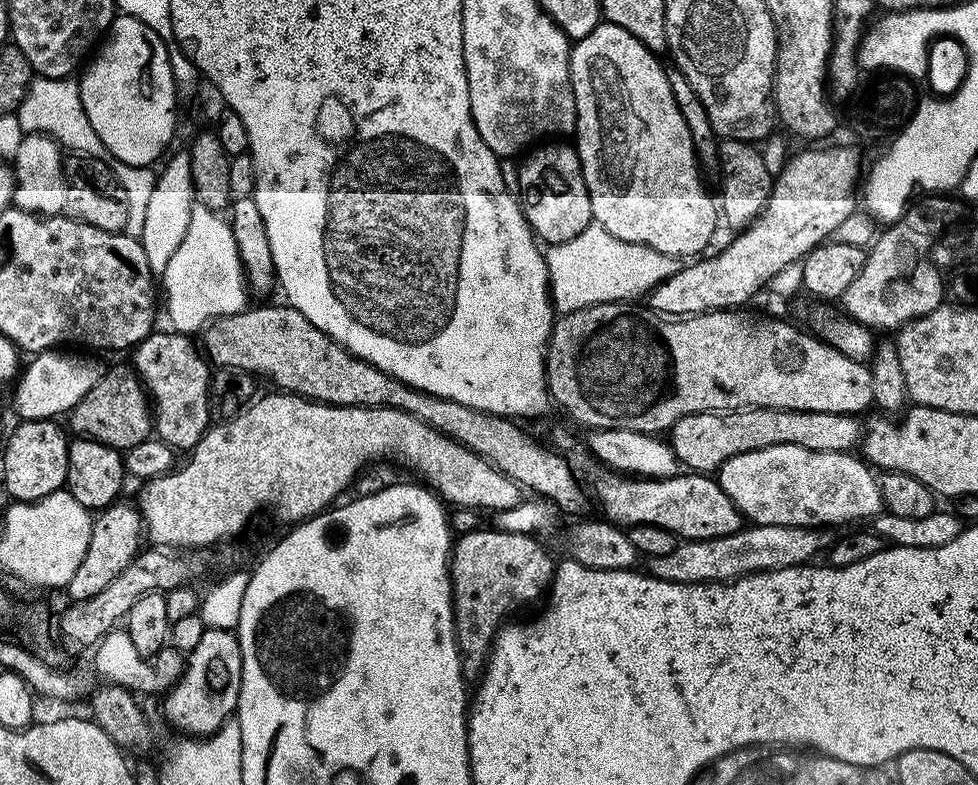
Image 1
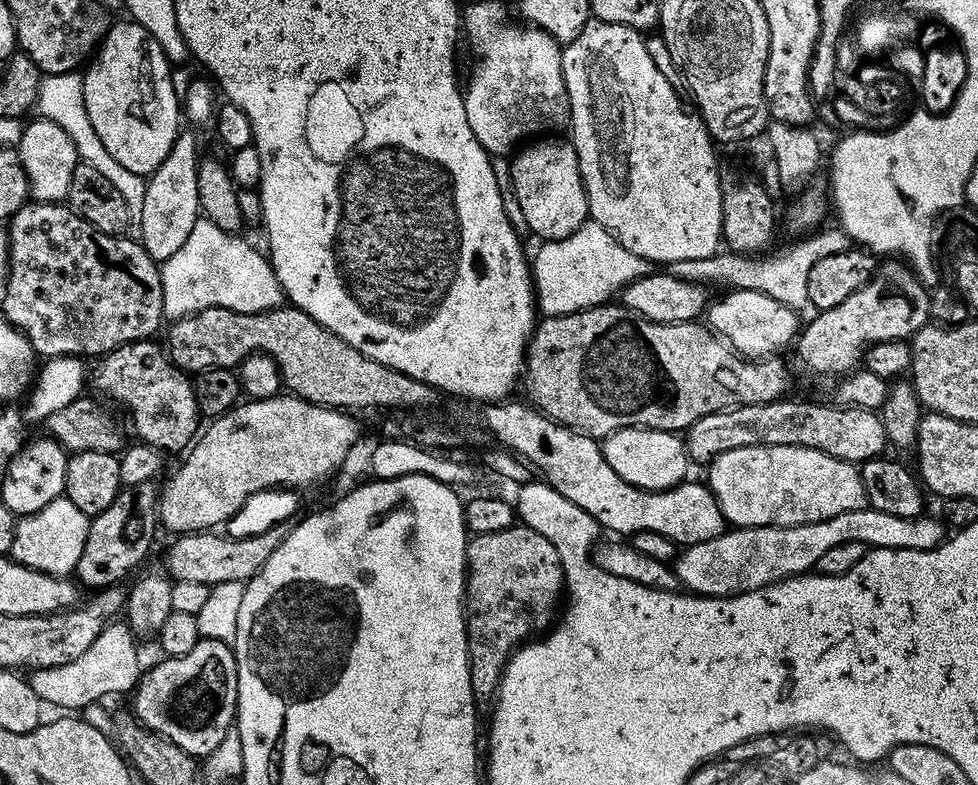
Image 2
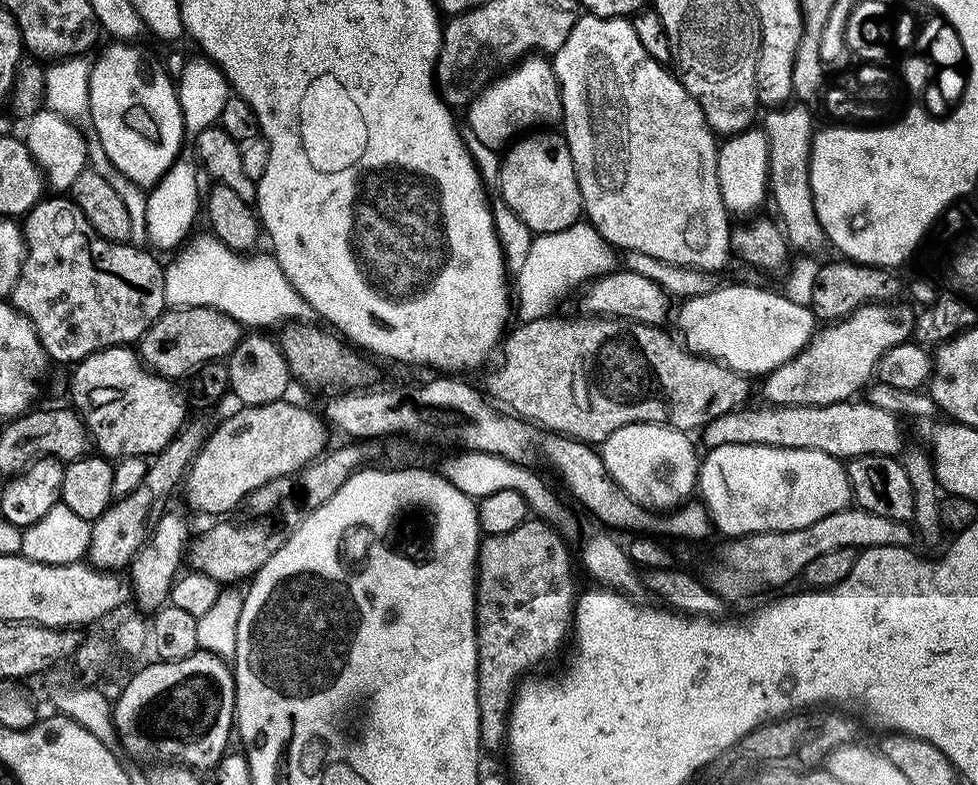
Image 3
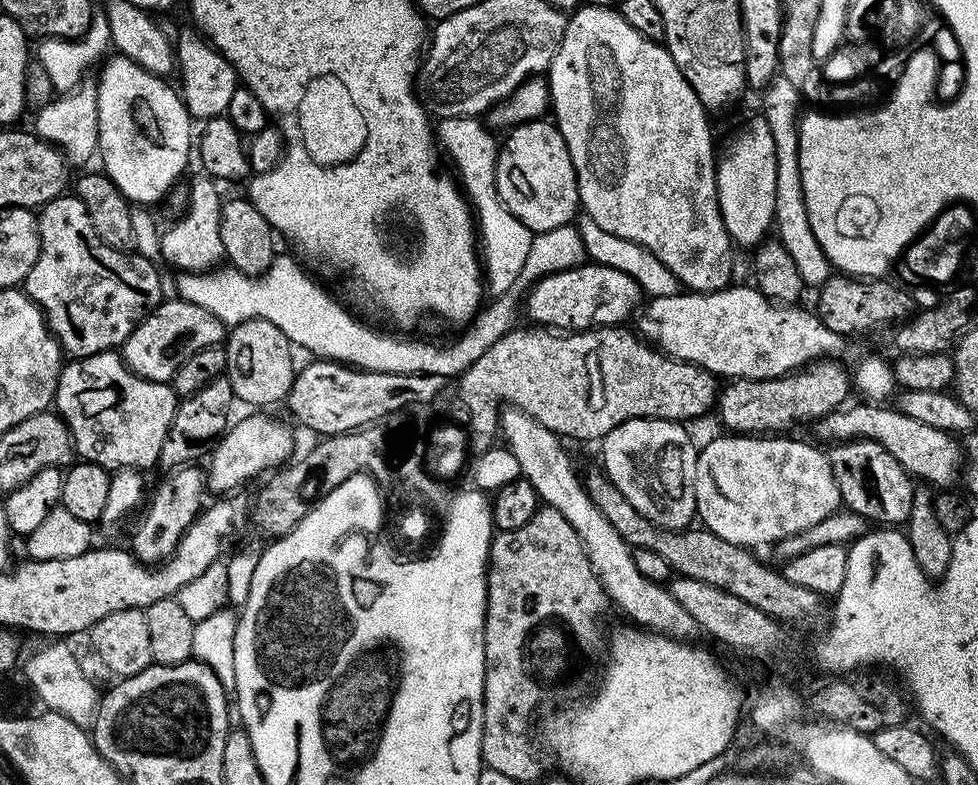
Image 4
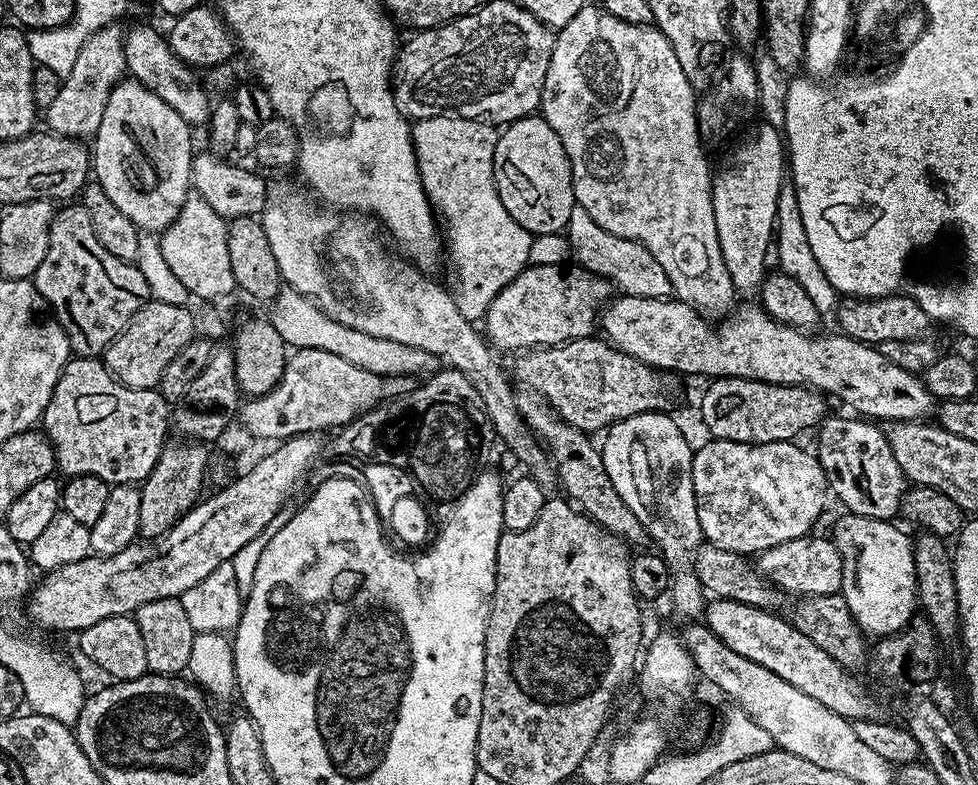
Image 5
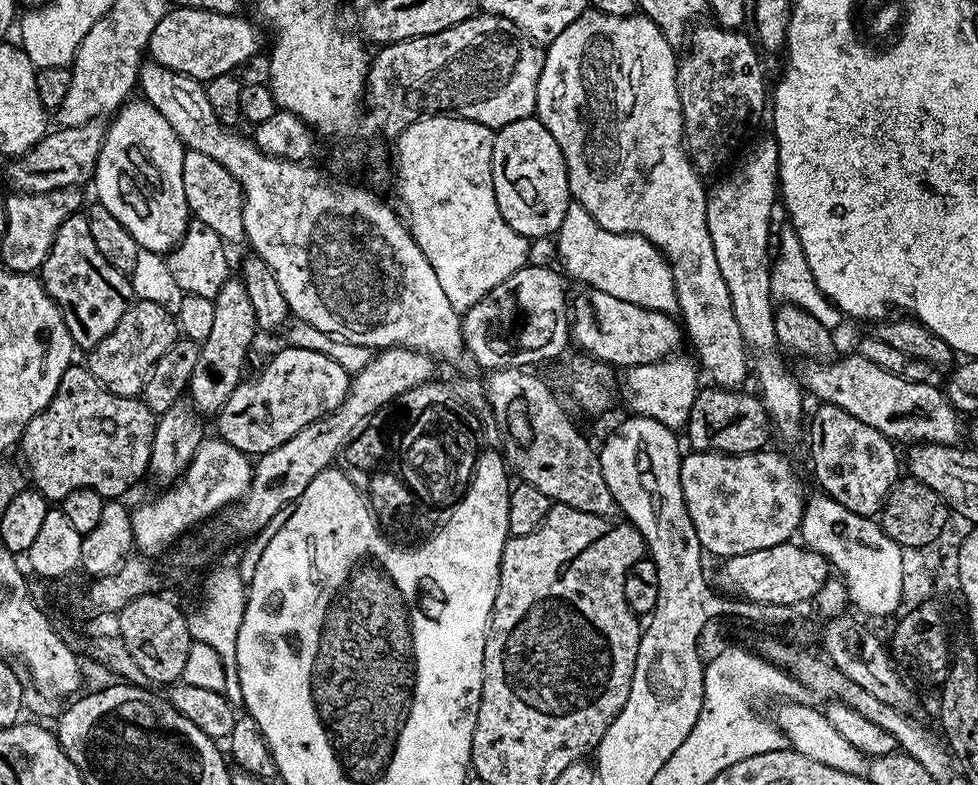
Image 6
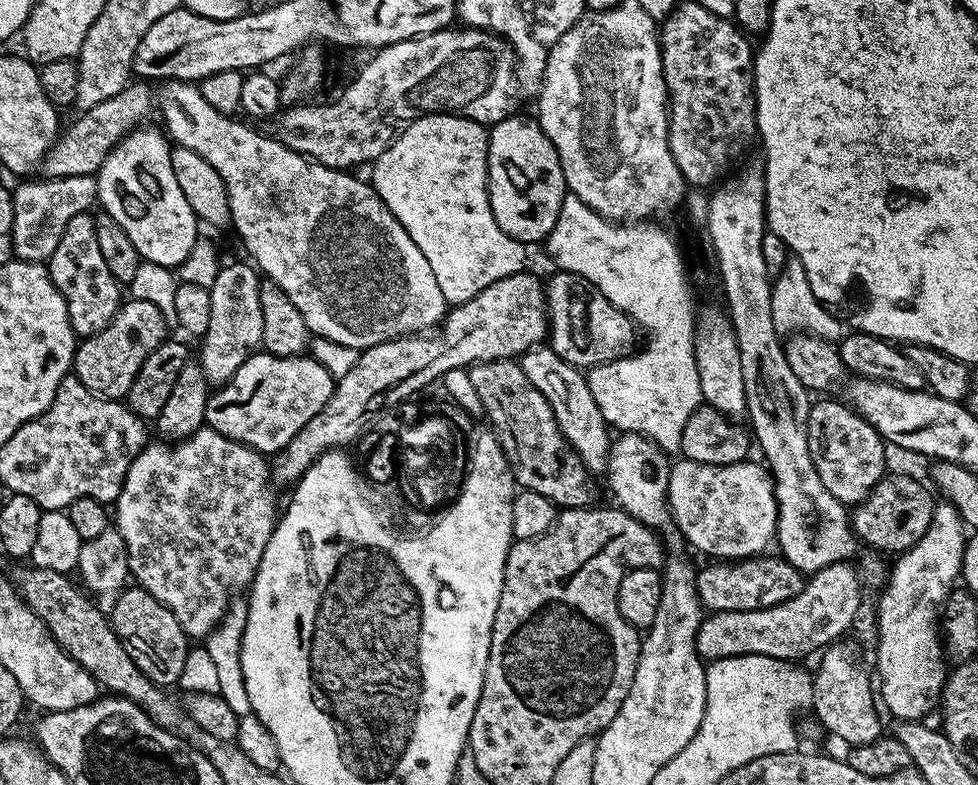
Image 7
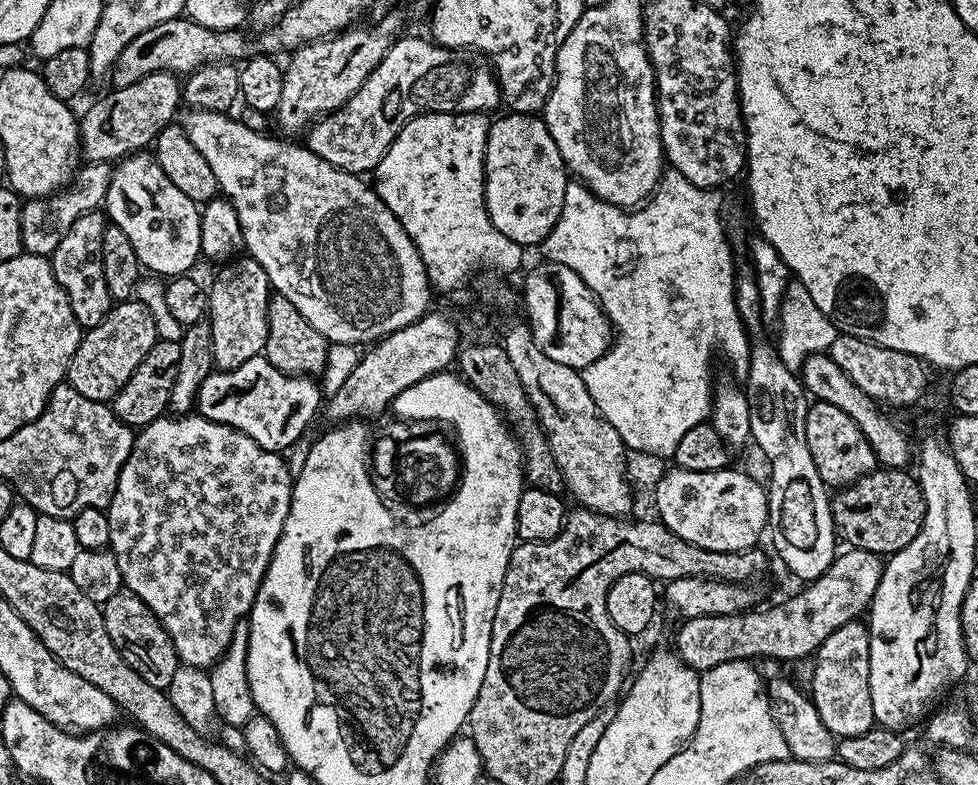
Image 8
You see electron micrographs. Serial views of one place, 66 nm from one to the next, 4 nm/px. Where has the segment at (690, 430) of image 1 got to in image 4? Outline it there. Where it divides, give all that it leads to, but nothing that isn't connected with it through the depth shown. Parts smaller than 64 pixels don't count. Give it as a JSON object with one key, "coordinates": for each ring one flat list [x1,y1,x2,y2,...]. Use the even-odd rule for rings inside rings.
{"coordinates":[[859,402,853,408,841,406,836,411,819,417,815,421,816,432,827,442,843,442,845,440,873,440,881,444,894,458,905,468,909,476,928,486,935,486,940,490,948,490,953,487,955,480,959,481,962,476,962,444,951,432,943,432,934,426,926,426,926,422,918,422,918,418,910,418,899,407,884,408,880,402]]}

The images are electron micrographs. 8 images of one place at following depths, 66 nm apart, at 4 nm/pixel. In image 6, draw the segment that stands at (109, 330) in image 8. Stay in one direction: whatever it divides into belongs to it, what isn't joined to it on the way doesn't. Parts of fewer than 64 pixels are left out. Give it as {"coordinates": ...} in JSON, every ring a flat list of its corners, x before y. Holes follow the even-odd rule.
{"coordinates":[[137,299,126,310,126,314,122,314,118,326,87,353,86,367,106,390,119,396,139,397,152,368,162,358,162,354,166,354,166,350,176,344,180,335,181,328,173,313,158,302]]}

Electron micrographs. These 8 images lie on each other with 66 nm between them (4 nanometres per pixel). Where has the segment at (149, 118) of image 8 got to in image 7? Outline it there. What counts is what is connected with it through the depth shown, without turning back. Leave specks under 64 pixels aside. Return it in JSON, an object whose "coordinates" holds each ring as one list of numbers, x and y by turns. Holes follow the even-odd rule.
{"coordinates":[[144,82,129,83,114,98,98,102,98,106,81,111,72,125,59,133,52,149,44,155,42,172,47,179,70,178,71,176,96,176,106,158,129,132,141,127,144,120,154,112,154,92]]}

